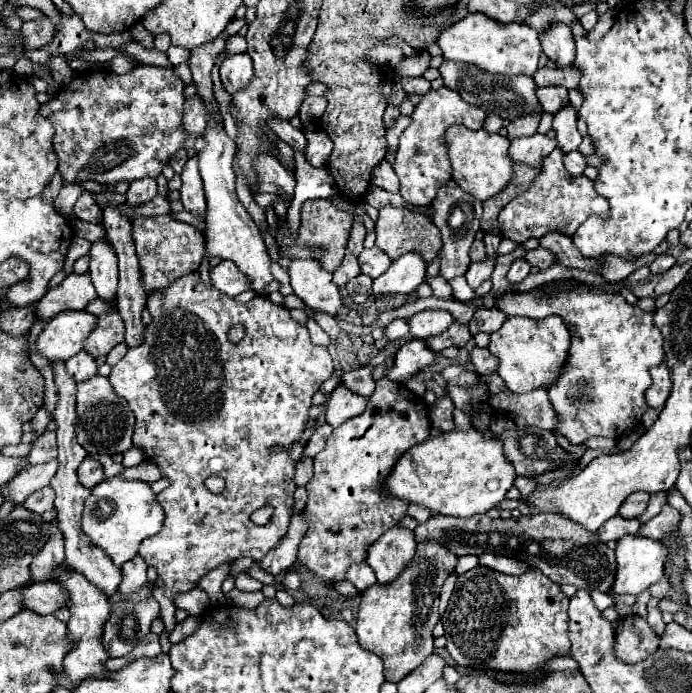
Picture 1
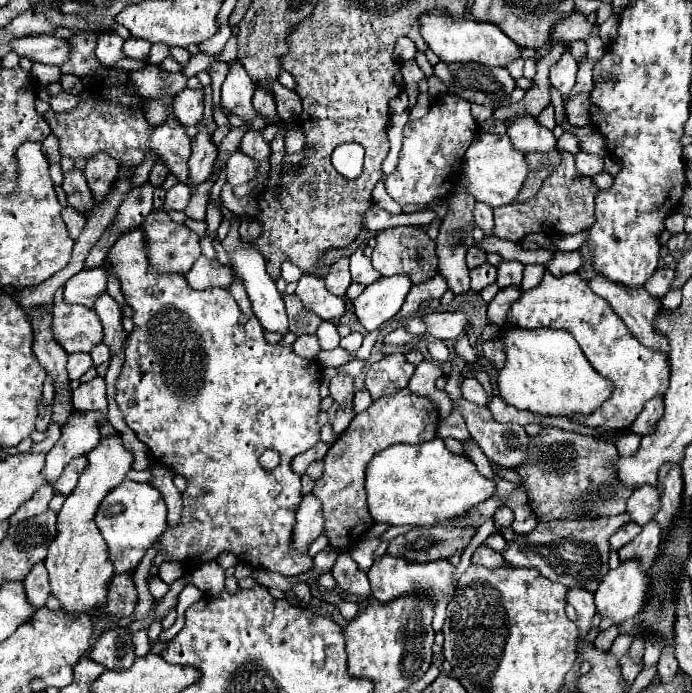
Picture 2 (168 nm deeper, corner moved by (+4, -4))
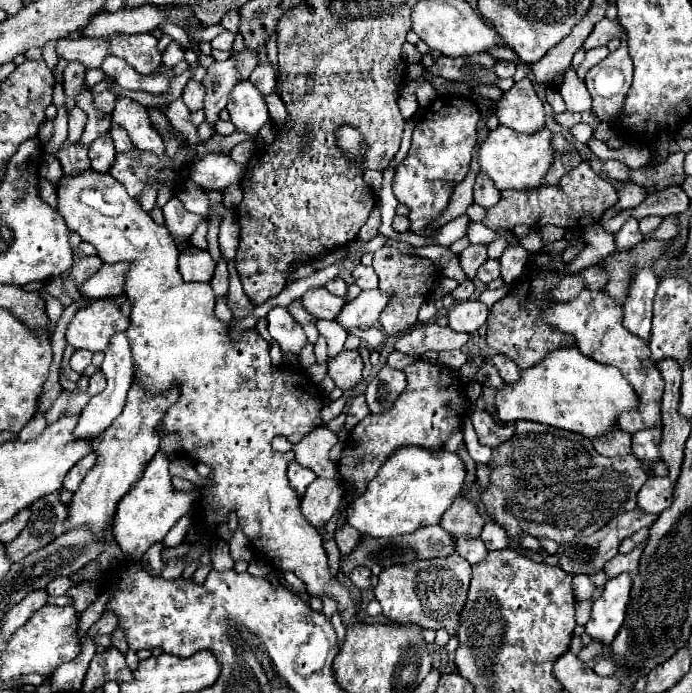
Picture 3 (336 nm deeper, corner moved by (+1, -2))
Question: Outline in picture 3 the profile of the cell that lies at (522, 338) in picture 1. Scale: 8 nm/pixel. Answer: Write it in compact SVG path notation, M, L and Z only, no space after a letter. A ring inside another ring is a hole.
M561 348L549 352L541 364L523 370L517 384L505 384L503 392L495 398L495 406L501 422L533 420L565 428L587 440L597 440L619 426L623 412L637 410L639 398L615 366L599 364L583 356L577 348Z

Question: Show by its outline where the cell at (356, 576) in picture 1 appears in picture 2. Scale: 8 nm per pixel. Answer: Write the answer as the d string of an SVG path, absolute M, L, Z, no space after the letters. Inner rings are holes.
M348 554L338 556L332 568L332 576L338 582L340 590L356 596L370 596L370 584L366 572L360 570L358 564Z

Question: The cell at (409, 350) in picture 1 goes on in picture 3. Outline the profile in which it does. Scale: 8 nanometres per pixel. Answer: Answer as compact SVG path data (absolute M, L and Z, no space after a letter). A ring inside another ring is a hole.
M383 366L365 390L369 410L373 414L387 412L405 388L407 388L407 380L405 380L403 370Z

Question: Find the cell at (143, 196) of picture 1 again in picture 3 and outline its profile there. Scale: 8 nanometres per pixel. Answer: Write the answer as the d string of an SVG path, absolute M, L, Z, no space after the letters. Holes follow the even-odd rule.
M75 232L70 234L69 241L73 250L73 266L71 266L69 274L71 274L71 280L75 282L75 286L79 288L83 280L91 278L91 276L97 272L97 268L103 266L103 262L101 262L99 258L83 258L83 256L77 252L79 243L76 244Z

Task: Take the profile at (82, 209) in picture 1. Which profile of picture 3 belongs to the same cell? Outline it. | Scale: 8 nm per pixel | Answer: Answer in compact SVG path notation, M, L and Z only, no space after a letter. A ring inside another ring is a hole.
M65 140L57 150L57 160L61 162L65 174L77 174L81 170L87 170L89 168L87 146L83 146L81 142L71 144L69 140Z

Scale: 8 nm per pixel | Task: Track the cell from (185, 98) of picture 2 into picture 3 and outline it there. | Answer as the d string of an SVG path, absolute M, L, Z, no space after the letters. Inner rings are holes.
M189 80L183 88L183 102L187 104L187 108L191 112L203 108L203 96L205 96L205 88L201 82L195 82L195 80Z

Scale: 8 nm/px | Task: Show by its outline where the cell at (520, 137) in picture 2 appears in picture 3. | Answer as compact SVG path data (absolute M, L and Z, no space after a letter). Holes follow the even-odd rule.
M529 78L517 82L499 98L495 114L503 126L509 126L521 134L533 134L545 128L543 104L537 98Z

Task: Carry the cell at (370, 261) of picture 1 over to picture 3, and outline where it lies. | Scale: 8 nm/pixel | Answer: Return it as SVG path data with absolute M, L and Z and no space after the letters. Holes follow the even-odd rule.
M359 264L355 270L353 270L353 278L355 278L355 284L361 288L361 290L373 290L377 288L377 274L371 266L363 266Z

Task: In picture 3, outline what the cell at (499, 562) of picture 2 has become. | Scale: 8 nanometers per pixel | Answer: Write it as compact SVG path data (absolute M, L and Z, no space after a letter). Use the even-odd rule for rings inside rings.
M457 536L455 538L455 552L465 558L469 564L477 564L485 558L485 544L479 538L465 538L465 536Z

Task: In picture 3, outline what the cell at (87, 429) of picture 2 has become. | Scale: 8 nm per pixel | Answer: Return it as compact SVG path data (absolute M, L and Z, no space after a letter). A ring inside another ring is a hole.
M117 332L111 340L111 346L107 348L105 352L105 360L101 364L101 370L103 374L107 376L107 388L93 396L89 400L89 404L83 408L81 412L81 418L79 418L79 424L75 428L75 434L79 438L85 438L85 436L99 436L123 410L125 406L125 398L127 398L127 392L133 384L133 356L131 356L131 348L129 348L129 342L127 342L127 336L125 332Z

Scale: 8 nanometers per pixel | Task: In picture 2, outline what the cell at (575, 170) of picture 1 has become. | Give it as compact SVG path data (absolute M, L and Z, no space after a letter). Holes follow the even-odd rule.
M578 152L576 154L576 170L582 176L594 176L594 174L602 172L602 158L600 156L594 156L594 154Z

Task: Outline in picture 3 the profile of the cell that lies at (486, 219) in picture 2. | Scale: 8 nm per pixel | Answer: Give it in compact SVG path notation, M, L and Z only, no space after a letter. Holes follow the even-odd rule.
M477 174L477 182L475 182L475 202L483 208L491 208L499 202L501 192L493 186L491 178L487 178L485 174Z

